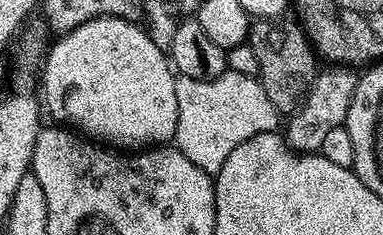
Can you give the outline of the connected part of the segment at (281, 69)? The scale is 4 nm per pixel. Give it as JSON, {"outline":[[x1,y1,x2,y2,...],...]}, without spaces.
{"outline":[[272,19,254,22,250,26,247,40,249,47,255,49,255,58,259,60,257,78,263,85,267,97,271,98,272,104,281,113,297,109,301,101,301,92,312,84,319,74,319,59,314,52,313,44,296,22,285,22]]}

